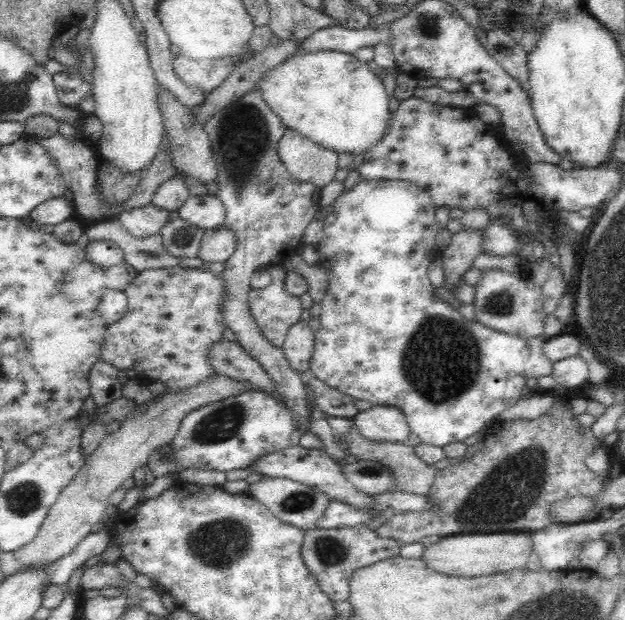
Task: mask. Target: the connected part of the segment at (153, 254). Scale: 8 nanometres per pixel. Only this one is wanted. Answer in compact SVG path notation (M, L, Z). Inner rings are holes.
M116 217L86 229L89 240L113 241L123 253L123 261L133 273L146 269L166 269L182 265L182 258L170 254L160 234L140 239L133 237Z

